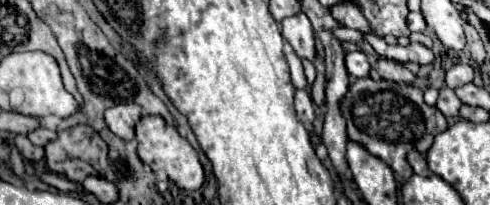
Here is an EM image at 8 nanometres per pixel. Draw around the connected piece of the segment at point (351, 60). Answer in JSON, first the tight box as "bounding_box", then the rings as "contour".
{"bounding_box":[345,49,371,77],"contour":[[[359,49],[347,53],[345,65],[347,65],[349,75],[353,75],[353,77],[367,77],[369,75],[369,69],[371,69],[367,55],[363,51],[359,51]]]}

